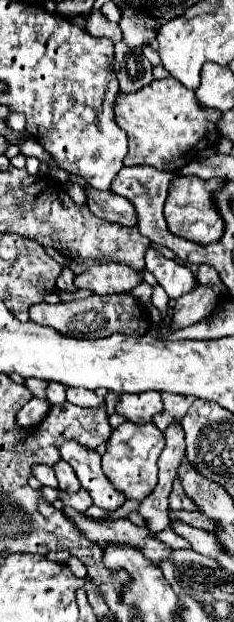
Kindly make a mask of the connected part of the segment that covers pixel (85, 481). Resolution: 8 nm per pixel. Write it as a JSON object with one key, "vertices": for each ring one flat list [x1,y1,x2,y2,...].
{"vertices":[[65,441,59,447,61,459,71,463,81,487,89,491,93,497,93,503,97,507,103,507,107,511,115,511,125,503,125,497,113,489,113,485,107,481,107,477,101,471,101,455,95,449,87,449,79,445,77,441]]}

